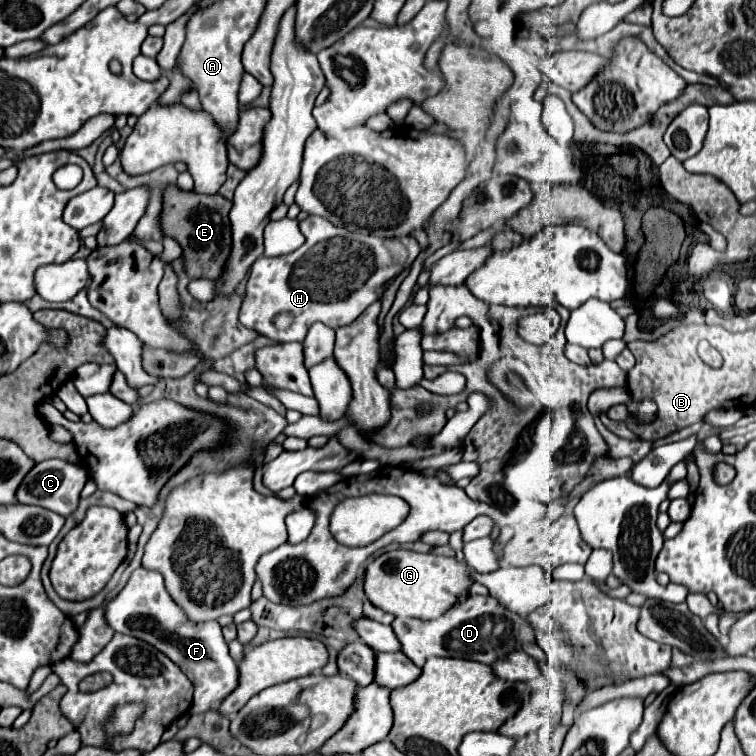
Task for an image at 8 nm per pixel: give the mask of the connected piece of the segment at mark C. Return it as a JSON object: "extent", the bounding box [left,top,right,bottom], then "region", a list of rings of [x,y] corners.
{"extent":[17,460,89,516],"region":[[[45,460],[33,466],[33,470],[25,476],[17,490],[17,500],[21,504],[35,504],[35,506],[45,506],[61,516],[69,516],[77,510],[79,504],[79,494],[85,486],[89,476],[85,476],[85,470],[79,468],[77,464],[63,462],[63,460]]]}

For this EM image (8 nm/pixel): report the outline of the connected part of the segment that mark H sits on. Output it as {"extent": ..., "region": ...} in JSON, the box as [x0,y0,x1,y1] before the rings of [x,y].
{"extent":[239,216,421,342],"region":[[[309,216],[307,220],[299,222],[299,228],[307,238],[301,248],[279,258],[261,256],[251,266],[247,294],[243,298],[243,306],[239,314],[241,324],[257,330],[259,334],[271,338],[273,342],[301,342],[305,340],[307,330],[313,322],[323,322],[331,328],[351,324],[369,304],[381,298],[389,282],[403,268],[411,266],[417,254],[421,252],[417,240],[413,238],[387,240],[387,238],[357,234],[357,232],[349,232],[347,228],[337,228],[321,216]]]}

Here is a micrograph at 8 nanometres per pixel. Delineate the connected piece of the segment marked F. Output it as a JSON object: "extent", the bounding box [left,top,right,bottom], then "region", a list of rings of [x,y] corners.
{"extent":[105,568,239,714],"region":[[[137,568],[127,586],[107,604],[105,618],[115,632],[137,636],[153,644],[187,674],[195,686],[191,714],[209,712],[237,688],[239,668],[229,656],[227,644],[221,636],[221,626],[217,622],[193,624],[185,620],[185,614],[177,608],[177,604],[173,604],[169,592],[165,590],[163,576],[159,572]]]}

